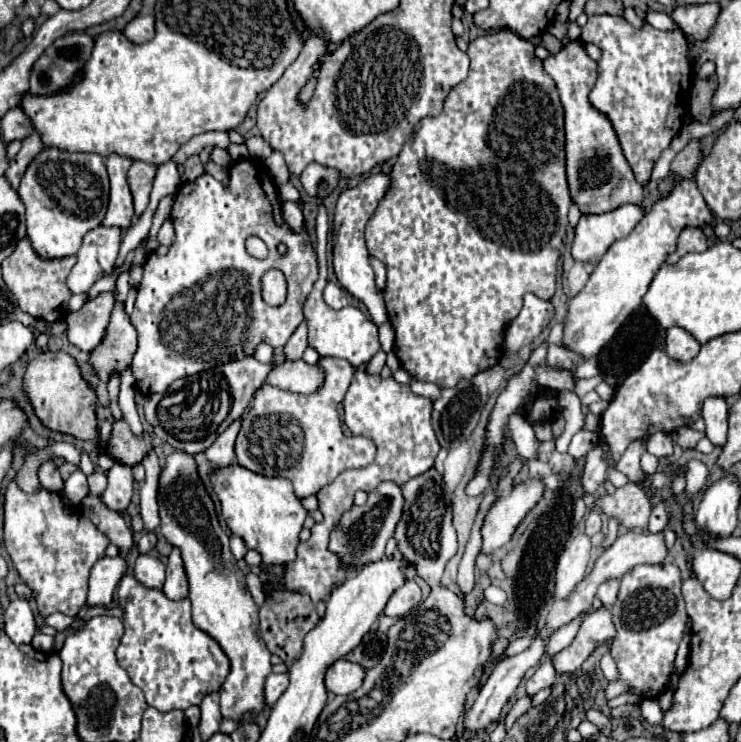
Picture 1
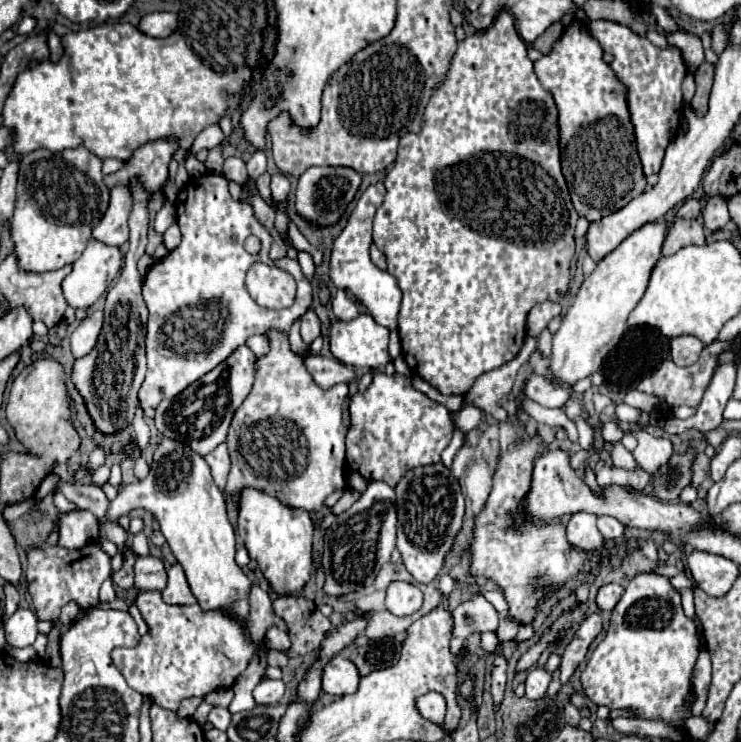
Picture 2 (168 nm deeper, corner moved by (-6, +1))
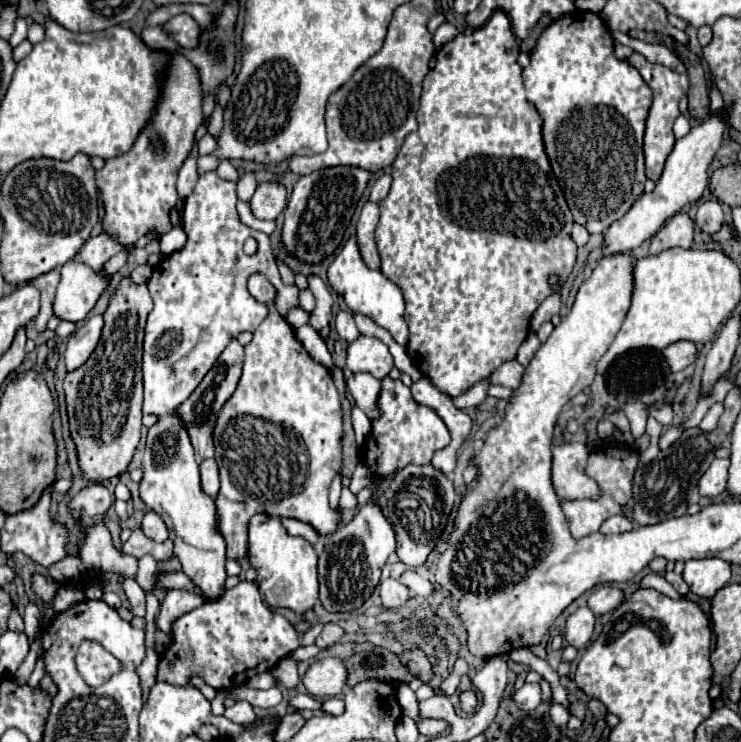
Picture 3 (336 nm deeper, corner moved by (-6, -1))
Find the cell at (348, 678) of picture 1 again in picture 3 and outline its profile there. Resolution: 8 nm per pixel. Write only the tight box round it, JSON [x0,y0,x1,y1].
[302,657,348,699]

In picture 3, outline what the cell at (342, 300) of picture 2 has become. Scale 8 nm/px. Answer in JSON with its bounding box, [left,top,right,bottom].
[334,311,360,343]

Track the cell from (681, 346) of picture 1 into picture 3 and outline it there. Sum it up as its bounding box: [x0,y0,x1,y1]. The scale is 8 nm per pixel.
[662,341,698,373]

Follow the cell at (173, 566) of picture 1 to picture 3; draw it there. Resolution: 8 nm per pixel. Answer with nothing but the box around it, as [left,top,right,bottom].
[156,589,204,633]

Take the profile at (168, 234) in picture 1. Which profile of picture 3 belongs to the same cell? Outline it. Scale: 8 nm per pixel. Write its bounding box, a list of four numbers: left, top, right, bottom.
[160,225,186,255]

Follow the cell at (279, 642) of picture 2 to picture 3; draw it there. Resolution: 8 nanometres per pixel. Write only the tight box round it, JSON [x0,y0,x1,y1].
[290,645,320,661]

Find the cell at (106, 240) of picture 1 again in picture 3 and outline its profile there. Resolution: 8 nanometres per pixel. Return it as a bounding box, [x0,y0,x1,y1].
[54,249,128,323]

